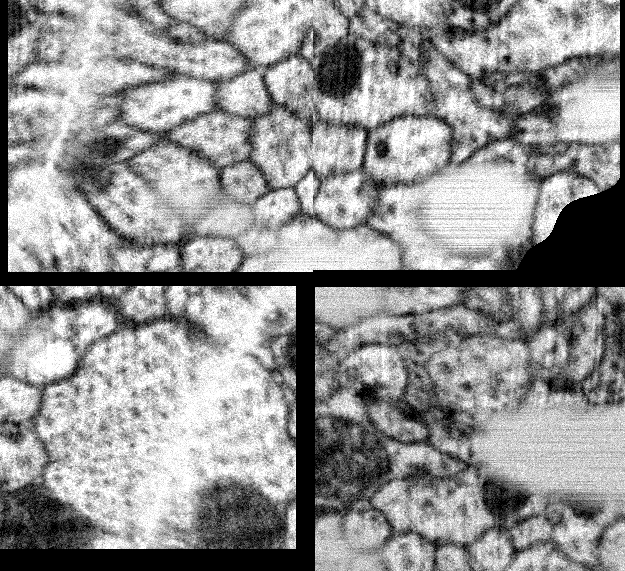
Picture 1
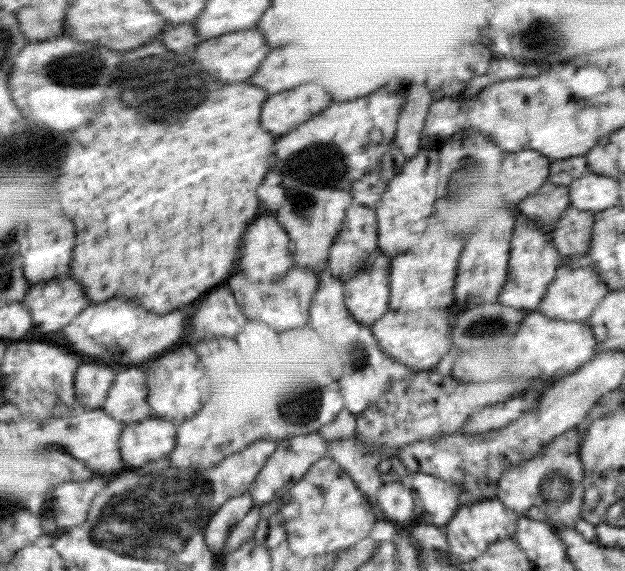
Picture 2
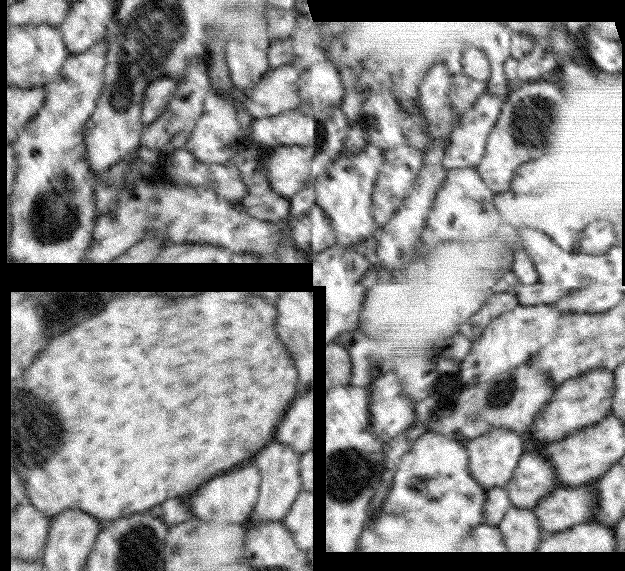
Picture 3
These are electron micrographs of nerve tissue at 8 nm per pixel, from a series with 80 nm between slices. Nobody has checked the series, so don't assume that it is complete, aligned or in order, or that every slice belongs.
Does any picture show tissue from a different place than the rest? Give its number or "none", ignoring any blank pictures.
none

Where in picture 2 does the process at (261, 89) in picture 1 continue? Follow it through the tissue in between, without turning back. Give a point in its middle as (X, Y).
(617, 323)

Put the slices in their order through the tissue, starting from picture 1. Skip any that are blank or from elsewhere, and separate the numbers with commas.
1, 2, 3

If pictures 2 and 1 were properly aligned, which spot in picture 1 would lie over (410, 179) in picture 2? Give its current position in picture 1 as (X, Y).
(411, 15)

